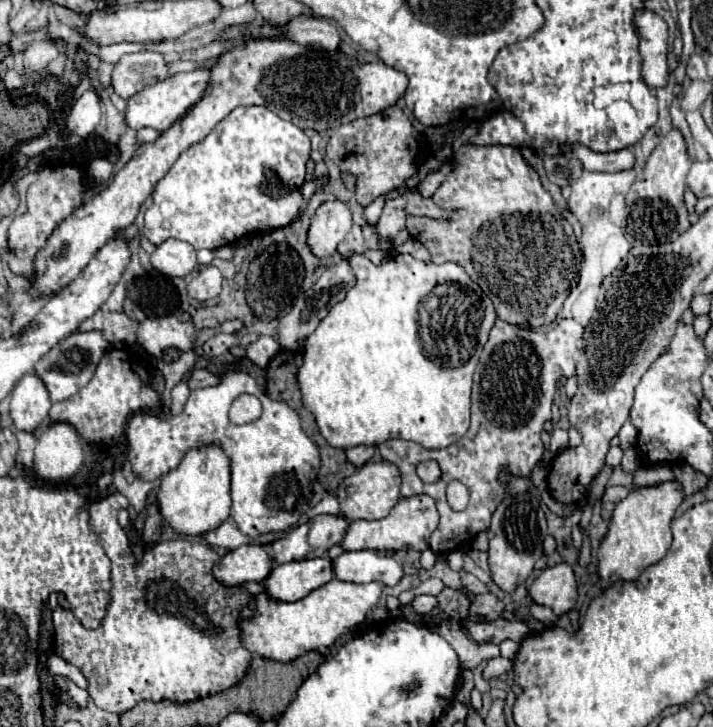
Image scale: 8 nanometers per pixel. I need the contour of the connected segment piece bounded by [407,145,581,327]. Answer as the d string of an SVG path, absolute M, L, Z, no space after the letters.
M461 145L461 149L455 153L453 163L455 169L447 173L447 179L433 195L433 201L441 209L451 211L451 219L441 221L429 217L409 217L407 229L411 237L415 237L427 247L433 263L453 261L461 265L469 273L469 277L479 283L483 293L493 301L499 319L519 327L551 325L569 295L571 283L577 279L577 263L581 253L573 235L573 227L563 219L551 195L543 189L539 175L527 165L527 161L515 147Z

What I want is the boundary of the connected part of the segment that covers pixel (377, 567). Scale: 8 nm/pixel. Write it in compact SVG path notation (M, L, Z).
M353 551L333 559L333 573L339 581L349 583L383 583L397 585L403 577L403 567L379 551Z

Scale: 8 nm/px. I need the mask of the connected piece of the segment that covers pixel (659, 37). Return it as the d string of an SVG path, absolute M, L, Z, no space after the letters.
M639 9L635 13L635 27L643 37L645 45L639 47L643 59L643 81L657 89L667 85L667 23L653 11Z

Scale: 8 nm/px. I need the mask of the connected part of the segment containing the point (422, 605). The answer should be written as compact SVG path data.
M417 595L411 605L413 605L413 609L415 609L419 615L427 615L427 613L431 613L431 609L437 605L437 599L431 597L431 595Z

